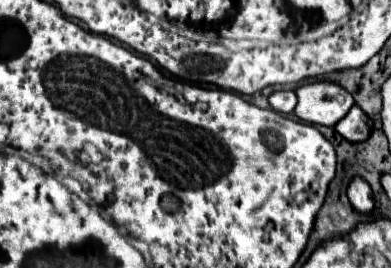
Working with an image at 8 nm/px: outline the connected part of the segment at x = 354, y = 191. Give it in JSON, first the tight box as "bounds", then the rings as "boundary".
{"bounds":[348,176,374,212],"boundary":[[[354,176],[348,184],[348,198],[352,202],[352,206],[360,212],[370,212],[374,206],[372,200],[372,190],[370,184],[362,178],[362,176]]]}

